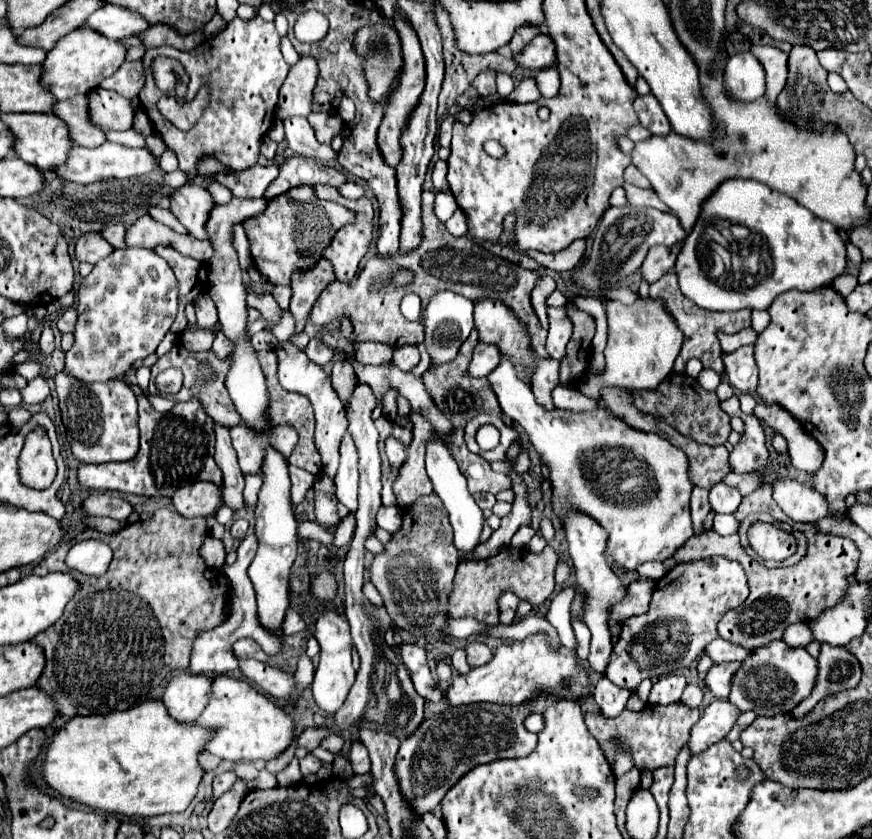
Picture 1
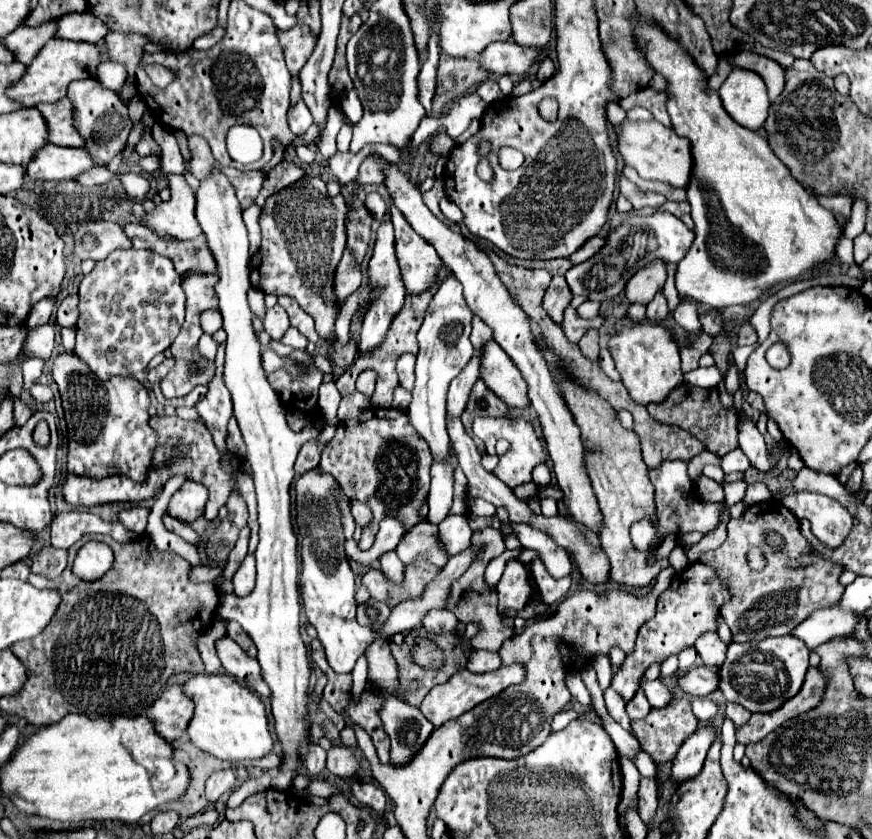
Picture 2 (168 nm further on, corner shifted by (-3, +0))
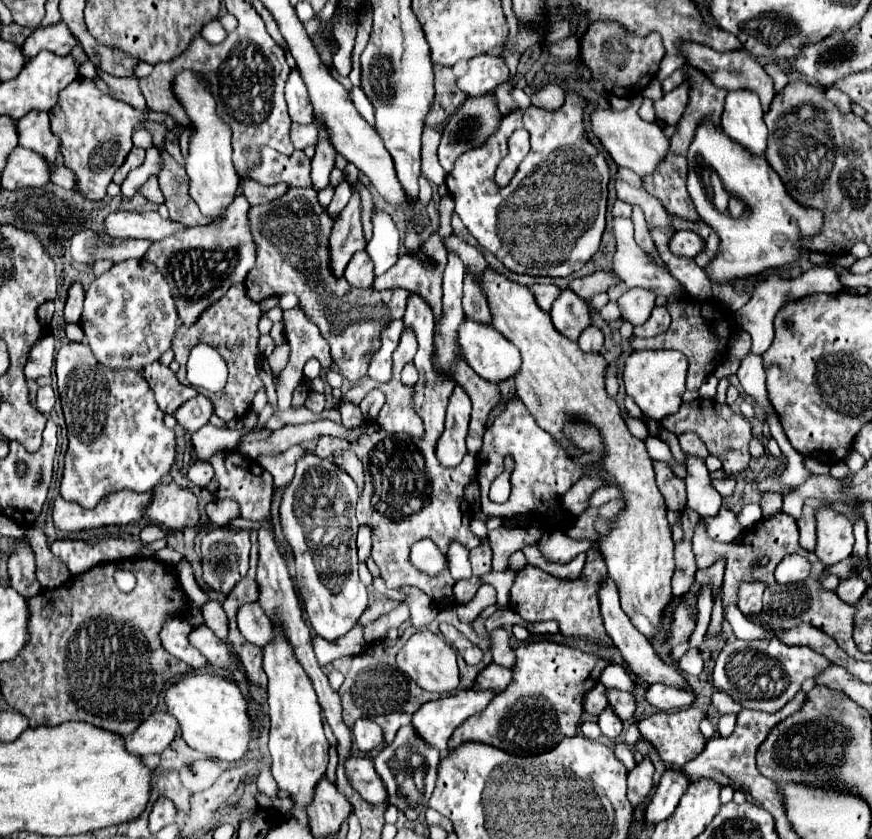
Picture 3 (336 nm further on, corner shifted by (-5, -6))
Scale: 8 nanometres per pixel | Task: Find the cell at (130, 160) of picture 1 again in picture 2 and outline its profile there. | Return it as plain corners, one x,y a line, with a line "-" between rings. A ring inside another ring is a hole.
47,143
33,155
25,175
39,181
63,181
89,169
93,169
93,161
85,149
69,149

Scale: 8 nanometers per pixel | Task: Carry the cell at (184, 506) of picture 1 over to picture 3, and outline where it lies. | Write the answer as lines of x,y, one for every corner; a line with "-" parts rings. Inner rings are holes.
175,483
157,485
153,489
153,501
147,507
143,519
147,523
163,525
165,529
185,529
199,525
199,499
189,489

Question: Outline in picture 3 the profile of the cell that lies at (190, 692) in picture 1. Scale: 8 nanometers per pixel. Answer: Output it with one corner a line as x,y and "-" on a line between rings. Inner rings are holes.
155,711
145,723
141,723
141,727
137,727
137,731
133,735
129,735
127,739
127,751
131,751
133,755
145,757
151,753
157,753
158,758
152,760
160,760
161,754
175,739
179,727
177,727
177,719
173,719
173,715
169,715
167,711

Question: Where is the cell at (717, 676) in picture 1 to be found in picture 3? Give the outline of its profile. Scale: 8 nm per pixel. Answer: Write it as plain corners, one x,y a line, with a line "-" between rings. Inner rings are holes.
663,683
651,685
647,691
647,701
661,711
673,711
689,707
695,701
697,693
689,691
689,687
665,687

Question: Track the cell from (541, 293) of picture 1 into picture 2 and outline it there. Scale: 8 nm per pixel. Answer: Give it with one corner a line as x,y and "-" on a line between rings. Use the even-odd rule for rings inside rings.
555,275
547,293
545,293
545,299
543,299
543,307
547,307
547,313
551,315
551,319
555,323
561,323
563,321
563,311
567,309
567,305
571,303
573,299
573,293
571,289
567,287
565,283
565,277
559,277

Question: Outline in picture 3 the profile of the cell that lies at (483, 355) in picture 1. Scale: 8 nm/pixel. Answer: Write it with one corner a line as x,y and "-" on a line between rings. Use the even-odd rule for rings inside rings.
457,385
453,389
453,399
449,399
445,431
437,441
437,459
443,467
457,467
465,457
465,435
469,427
469,415
471,401
465,395
465,391
461,391
461,387

